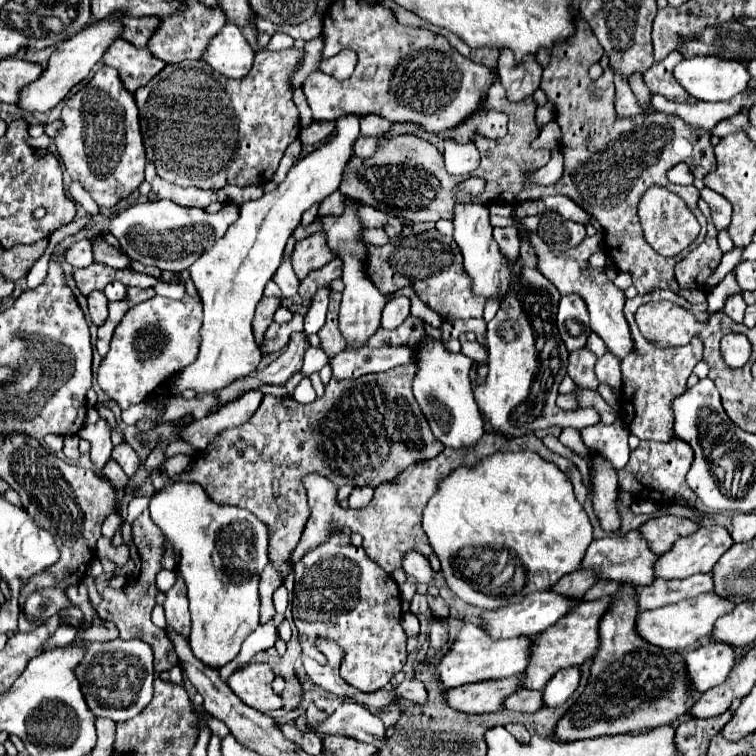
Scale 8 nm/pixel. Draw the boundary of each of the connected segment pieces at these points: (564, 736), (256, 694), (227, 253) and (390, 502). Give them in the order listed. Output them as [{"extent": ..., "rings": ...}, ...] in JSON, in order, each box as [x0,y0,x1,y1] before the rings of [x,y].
[{"extent":[552,585,690,741],"rings":[[[620,585],[618,593],[612,597],[608,613],[600,619],[600,649],[592,659],[586,689],[556,723],[556,731],[552,735],[554,741],[646,731],[676,723],[686,715],[686,701],[690,695],[684,659],[680,653],[648,645],[636,635],[634,593],[636,589],[632,585]]]},{"extent":[230,663,282,713],"rings":[[[250,663],[230,675],[230,689],[252,709],[260,713],[268,713],[280,709],[282,697],[272,691],[274,673],[266,663]]]},{"extent":[172,115,360,393],"rings":[[[356,115],[340,117],[340,121],[336,121],[334,139],[300,159],[276,191],[242,203],[240,217],[228,229],[228,233],[224,233],[224,237],[216,241],[212,249],[206,249],[194,261],[194,265],[188,267],[188,275],[204,303],[204,325],[200,331],[202,345],[198,359],[172,377],[172,393],[182,393],[184,389],[194,389],[196,393],[214,393],[230,385],[234,379],[246,377],[258,367],[262,353],[252,335],[254,309],[262,299],[264,285],[278,269],[288,237],[300,225],[302,213],[338,189],[342,171],[352,157],[352,145],[360,135],[358,121],[360,117]]]},{"extent":[292,433,588,573],"rings":[[[484,433],[484,437],[472,447],[472,449],[444,449],[438,457],[434,457],[432,461],[422,461],[416,465],[410,465],[404,473],[398,475],[396,483],[382,483],[376,487],[372,501],[368,503],[368,507],[362,509],[342,509],[336,495],[332,495],[332,481],[328,481],[326,477],[320,475],[308,475],[302,477],[306,493],[308,493],[308,505],[312,509],[312,515],[306,523],[306,529],[302,533],[302,539],[296,547],[296,551],[292,553],[292,563],[296,563],[306,551],[314,549],[316,545],[328,541],[328,535],[332,531],[340,531],[340,529],[350,529],[354,533],[360,533],[364,537],[364,551],[368,553],[370,559],[374,559],[386,573],[392,573],[394,569],[402,567],[402,557],[406,551],[414,549],[420,551],[422,555],[432,555],[432,547],[428,543],[428,537],[422,531],[422,509],[428,503],[428,497],[432,497],[436,493],[436,485],[440,479],[444,479],[454,467],[460,465],[474,465],[480,459],[484,459],[486,455],[492,455],[496,451],[520,451],[520,449],[530,449],[534,453],[538,453],[542,459],[552,461],[554,465],[558,465],[560,471],[566,473],[566,477],[572,481],[574,485],[574,493],[580,497],[580,505],[584,505],[586,497],[588,497],[588,489],[582,483],[582,475],[576,469],[576,465],[570,459],[564,459],[552,451],[548,451],[544,447],[544,443],[536,437],[536,435],[528,435],[528,437],[516,437],[516,439],[504,439],[496,433]]]}]

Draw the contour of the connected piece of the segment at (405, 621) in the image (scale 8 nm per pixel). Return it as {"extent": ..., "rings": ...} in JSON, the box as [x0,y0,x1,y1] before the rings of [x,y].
{"extent":[402,611,420,637],"rings":[[[406,611],[406,613],[402,615],[402,627],[404,627],[404,631],[406,631],[408,637],[418,635],[420,625],[418,625],[418,619],[416,619],[416,615],[414,615],[412,611]]]}

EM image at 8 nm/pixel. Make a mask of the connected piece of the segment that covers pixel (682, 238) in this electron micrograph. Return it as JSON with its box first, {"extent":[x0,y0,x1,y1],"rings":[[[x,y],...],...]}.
{"extent":[638,185,700,255],"rings":[[[654,185],[652,189],[648,189],[648,193],[644,193],[644,199],[640,199],[638,213],[640,213],[640,225],[644,231],[644,239],[660,255],[664,255],[664,253],[678,255],[700,233],[700,225],[696,221],[696,217],[692,215],[692,211],[686,207],[686,203],[676,193],[664,189],[664,187]]]}

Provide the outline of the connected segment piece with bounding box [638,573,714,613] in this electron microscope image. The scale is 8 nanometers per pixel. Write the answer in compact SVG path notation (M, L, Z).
M698 573L698 575L692 575L682 581L656 579L652 585L640 589L638 613L656 609L656 607L664 607L664 605L672 605L682 599L692 599L692 597L696 597L700 593L708 593L712 589L714 589L714 581L712 581L710 573L706 573L706 575Z

